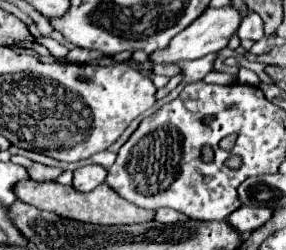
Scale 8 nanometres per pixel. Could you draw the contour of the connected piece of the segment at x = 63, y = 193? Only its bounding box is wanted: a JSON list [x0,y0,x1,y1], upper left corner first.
[16,179,154,225]

